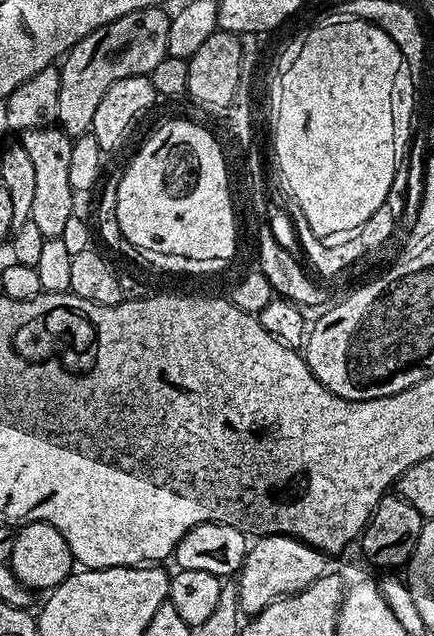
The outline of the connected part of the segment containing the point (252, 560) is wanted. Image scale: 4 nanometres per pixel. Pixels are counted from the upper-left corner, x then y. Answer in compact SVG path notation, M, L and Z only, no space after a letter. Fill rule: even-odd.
M267 534L259 537L249 547L242 569L236 575L241 613L246 616L259 614L277 598L308 588L308 584L312 584L327 573L326 562L328 562L327 555L298 538L290 538L287 534Z

